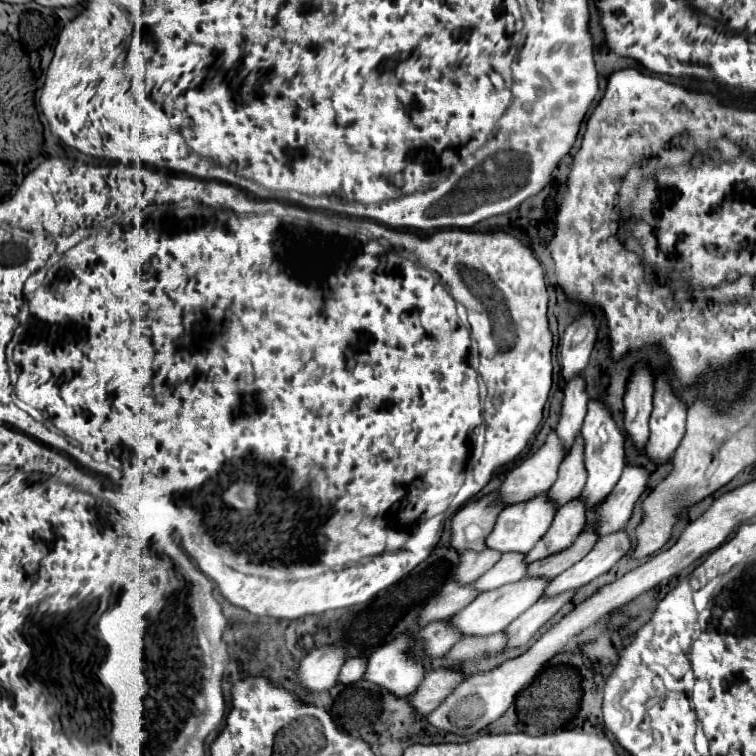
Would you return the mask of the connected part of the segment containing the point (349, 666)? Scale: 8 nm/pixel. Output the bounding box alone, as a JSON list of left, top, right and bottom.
[340,658,368,684]

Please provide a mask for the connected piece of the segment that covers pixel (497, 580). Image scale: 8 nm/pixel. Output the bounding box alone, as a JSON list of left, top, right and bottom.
[472,552,528,592]

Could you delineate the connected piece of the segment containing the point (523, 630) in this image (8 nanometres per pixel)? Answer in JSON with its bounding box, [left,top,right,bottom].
[506,588,578,648]

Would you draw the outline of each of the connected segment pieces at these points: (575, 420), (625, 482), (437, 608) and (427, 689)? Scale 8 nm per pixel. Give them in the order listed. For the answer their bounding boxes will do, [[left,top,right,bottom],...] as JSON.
[[556,374,588,448],[598,464,650,536],[420,582,480,626],[412,668,468,714]]

